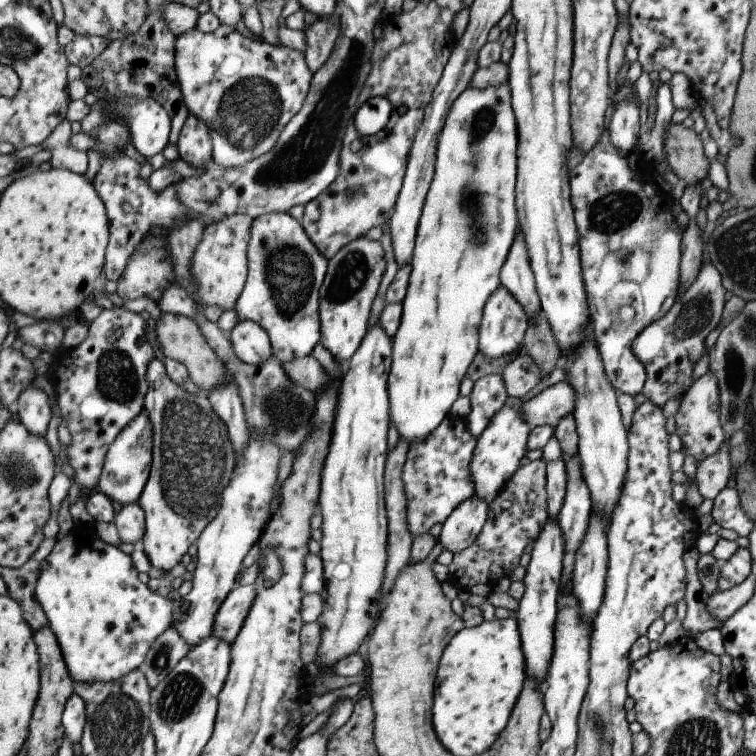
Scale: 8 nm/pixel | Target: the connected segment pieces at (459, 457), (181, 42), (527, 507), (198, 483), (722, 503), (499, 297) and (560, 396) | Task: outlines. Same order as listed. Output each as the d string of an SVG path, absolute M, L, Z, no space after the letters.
M445 415L423 441L411 441L402 466L406 496L406 527L414 535L427 533L436 522L442 522L464 500L474 495L469 465L476 438L469 434L464 418Z
M219 25L213 32L204 33L196 28L192 28L183 34L175 37L174 42L174 71L180 88L181 98L189 115L194 115L195 118L203 121L207 127L209 138L212 146L212 161L218 164L221 168L237 168L243 166L254 158L261 157L275 144L279 133L283 127L293 118L294 114L301 108L305 100L312 72L302 58L302 53L286 47L285 45L270 45L263 40L249 39L241 35L236 29L229 25Z
M543 459L520 466L488 505L488 515L473 544L453 554L449 564L447 585L450 590L469 589L474 584L491 586L499 578L508 577L518 566L519 556L527 544L540 533L548 518L546 511L546 463Z
M154 356L148 362L146 368L146 383L148 389L144 396L142 408L145 409L150 420L150 425L152 426L152 463L150 466L149 476L147 477L147 482L145 483L145 486L143 486L143 490L141 490L137 500L137 504L141 507L144 514L144 533L139 540L138 547L140 547L145 556L147 556L150 566L157 568L157 570L166 571L169 570L169 568L173 568L177 562L180 562L181 556L187 552L187 548L197 540L197 537L202 533L205 526L215 518L215 515L219 510L221 493L225 486L229 484L230 478L232 477L235 456L234 448L230 443L225 423L215 414L215 411L211 408L211 405L204 394L188 393L182 388L182 386L177 386L166 375L164 364Z
M725 486L715 495L710 515L713 528L729 528L738 536L746 537L754 525L742 511L735 488Z
M497 287L482 308L478 334L478 351L489 358L499 358L521 351L527 318L522 304L506 289Z
M564 380L527 396L520 404L520 415L530 429L543 425L554 429L562 416L572 414L573 407L574 390Z

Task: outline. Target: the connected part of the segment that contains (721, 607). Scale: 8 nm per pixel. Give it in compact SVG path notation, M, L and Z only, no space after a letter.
M752 574L746 577L741 584L732 586L727 590L715 589L706 600L707 612L720 622L725 622L737 609L752 597L754 591Z

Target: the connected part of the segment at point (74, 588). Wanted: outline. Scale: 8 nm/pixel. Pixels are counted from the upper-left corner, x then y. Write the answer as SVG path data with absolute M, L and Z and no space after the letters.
M83 529L82 531L68 531L60 540L55 539L51 552L42 560L38 568L38 577L34 588L35 600L40 604L42 611L45 613L46 622L51 632L55 635L61 656L63 657L66 669L75 683L94 683L115 681L116 678L123 677L130 670L139 668L143 662L148 648L152 645L154 638L160 635L173 620L173 610L176 602L173 599L167 599L158 594L153 594L147 588L147 585L137 579L137 570L131 563L130 556L125 554L119 547L103 542L96 534L95 529Z

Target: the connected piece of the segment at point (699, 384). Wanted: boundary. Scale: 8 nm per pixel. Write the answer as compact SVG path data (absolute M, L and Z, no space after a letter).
M711 371L694 380L686 390L676 413L674 433L680 438L682 450L693 456L697 464L716 452L724 438L720 419L720 389Z

